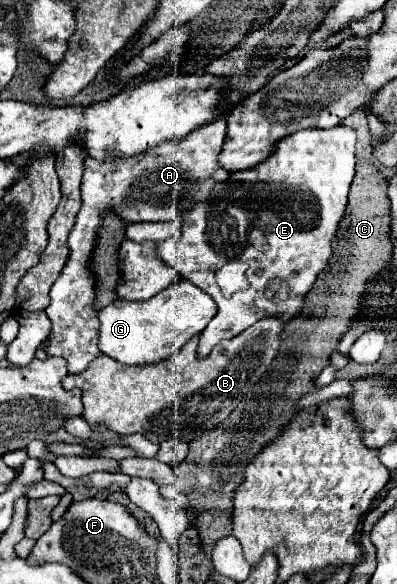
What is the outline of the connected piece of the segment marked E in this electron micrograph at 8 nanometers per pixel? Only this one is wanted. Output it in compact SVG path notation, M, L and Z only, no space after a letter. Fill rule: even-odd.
M344 123L328 131L298 131L280 141L264 163L248 171L232 173L226 183L214 187L210 201L198 203L194 211L188 211L182 221L182 237L178 239L176 249L172 249L172 241L158 243L158 255L172 265L182 279L198 285L218 305L218 313L200 335L198 357L206 357L220 339L232 339L264 317L278 317L288 323L292 317L300 315L306 293L332 257L332 241L344 217L348 191L354 179L354 145L356 131ZM236 207L256 215L256 219L248 223L248 229L236 223Z

